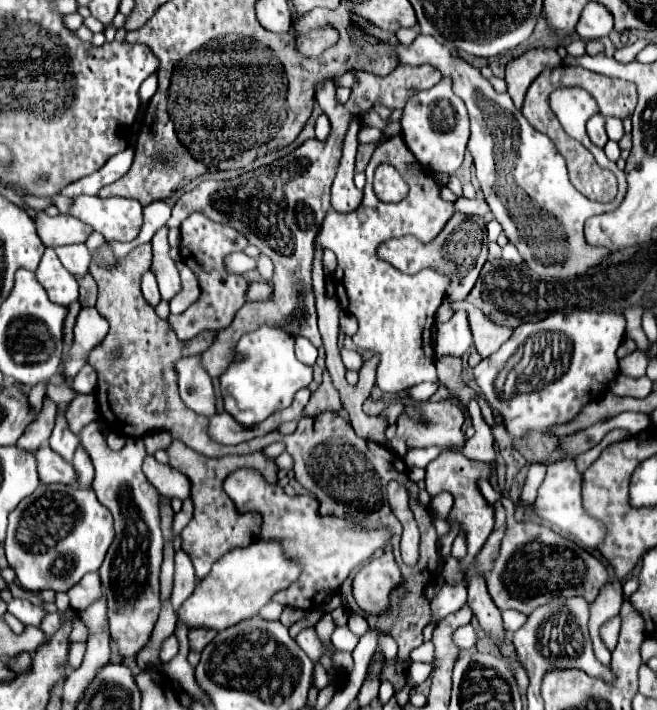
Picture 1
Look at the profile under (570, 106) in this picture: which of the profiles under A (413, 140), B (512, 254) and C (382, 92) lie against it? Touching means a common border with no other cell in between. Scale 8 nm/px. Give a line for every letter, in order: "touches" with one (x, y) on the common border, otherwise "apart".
A: touches (465, 106)
B: touches (517, 251)
C: touches (422, 64)

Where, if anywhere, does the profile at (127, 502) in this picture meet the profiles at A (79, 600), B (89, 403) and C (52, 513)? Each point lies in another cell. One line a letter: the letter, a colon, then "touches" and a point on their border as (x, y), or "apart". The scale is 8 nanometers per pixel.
A: touches (100, 582)
B: touches (87, 423)
C: touches (112, 524)

